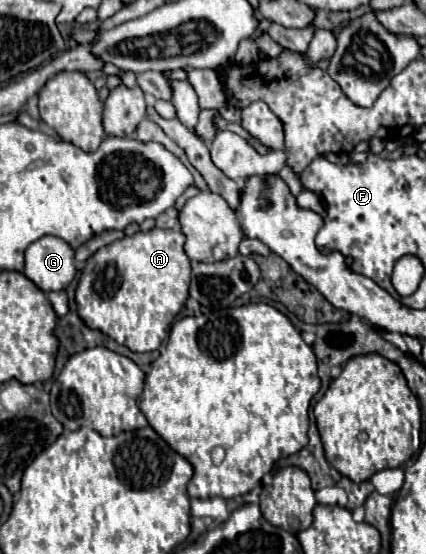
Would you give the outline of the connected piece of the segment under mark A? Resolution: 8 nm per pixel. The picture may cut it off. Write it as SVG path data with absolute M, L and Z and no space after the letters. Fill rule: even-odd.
M152 229L96 251L86 261L76 289L80 319L134 353L156 351L188 299L190 259L184 253L184 241L180 229Z

